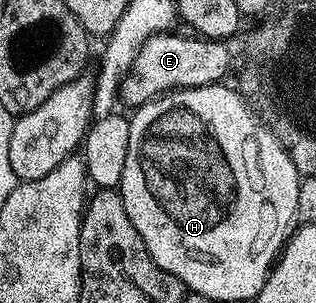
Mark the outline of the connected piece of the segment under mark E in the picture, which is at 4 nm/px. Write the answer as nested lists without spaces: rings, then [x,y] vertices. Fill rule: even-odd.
[[[167,32],[165,34],[157,34],[148,39],[148,41],[140,48],[140,52],[136,54],[136,60],[132,60],[130,71],[122,78],[122,88],[120,91],[121,101],[127,102],[130,108],[143,106],[145,102],[152,101],[175,88],[189,88],[191,86],[213,86],[221,83],[222,78],[229,70],[235,69],[236,62],[231,60],[229,50],[226,47],[215,45],[211,40],[207,40],[201,36],[189,36],[185,38],[182,34],[174,34],[175,32]]]

